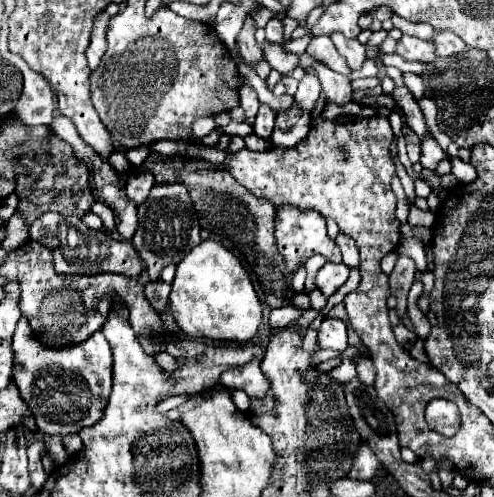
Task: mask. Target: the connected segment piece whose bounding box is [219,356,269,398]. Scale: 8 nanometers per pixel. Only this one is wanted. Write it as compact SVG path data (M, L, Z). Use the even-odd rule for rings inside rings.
M255 356L247 364L221 374L219 384L227 390L245 390L251 398L263 398L265 390L269 388L269 380L261 374L259 364L261 356Z

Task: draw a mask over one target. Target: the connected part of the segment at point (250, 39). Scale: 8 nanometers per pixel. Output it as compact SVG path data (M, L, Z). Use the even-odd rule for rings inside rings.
M247 18L239 36L237 36L237 48L241 52L241 58L247 66L255 68L257 62L263 60L263 50L255 42L255 28L253 28L253 18Z

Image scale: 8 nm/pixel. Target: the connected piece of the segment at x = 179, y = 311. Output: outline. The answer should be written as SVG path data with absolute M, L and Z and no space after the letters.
M203 240L177 266L169 296L171 314L189 338L247 342L261 324L261 304L239 258L215 240Z

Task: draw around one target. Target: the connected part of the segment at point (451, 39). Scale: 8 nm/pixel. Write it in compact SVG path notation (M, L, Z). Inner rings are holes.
M437 32L435 34L435 46L437 46L437 56L441 56L441 58L457 56L457 54L469 50L469 46L461 38L453 36L451 32Z

